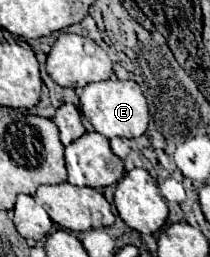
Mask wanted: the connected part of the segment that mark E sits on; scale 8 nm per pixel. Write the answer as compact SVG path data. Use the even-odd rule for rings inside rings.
M104 80L88 84L80 96L80 112L84 116L84 126L88 132L100 132L106 138L138 138L148 128L148 106L140 86L132 80Z

